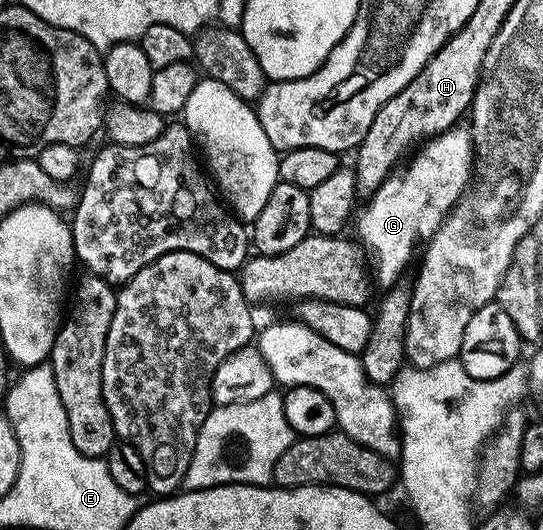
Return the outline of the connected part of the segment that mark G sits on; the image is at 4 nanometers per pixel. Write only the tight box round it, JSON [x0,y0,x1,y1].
[355,126,474,290]

